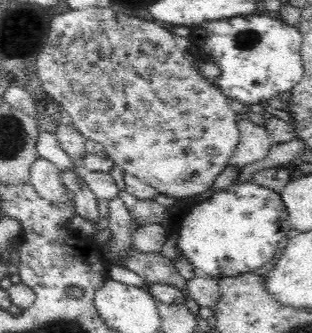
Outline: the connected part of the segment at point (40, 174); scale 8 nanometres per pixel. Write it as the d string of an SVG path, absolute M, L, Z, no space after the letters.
M42 158L36 159L30 167L30 184L36 193L50 203L62 205L70 201L68 188L60 178L59 169L51 162Z

